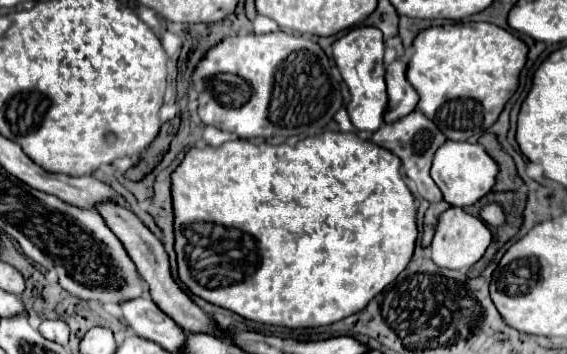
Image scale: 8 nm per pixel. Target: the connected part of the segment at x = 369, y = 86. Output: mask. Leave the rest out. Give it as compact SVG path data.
M356 26L332 44L332 56L352 96L346 106L352 124L360 132L362 130L376 132L384 122L382 116L386 112L386 102L388 102L386 82L384 82L384 62L382 62L384 56L382 32L374 26Z

